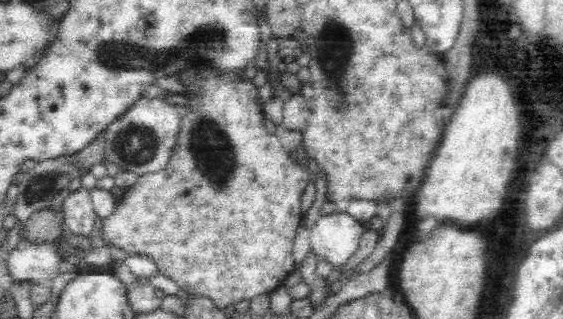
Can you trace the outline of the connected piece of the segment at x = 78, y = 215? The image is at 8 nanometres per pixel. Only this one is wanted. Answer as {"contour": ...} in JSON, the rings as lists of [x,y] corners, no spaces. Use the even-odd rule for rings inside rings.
{"contour":[[[82,187],[64,198],[60,219],[65,229],[88,237],[97,220],[90,190]]]}

